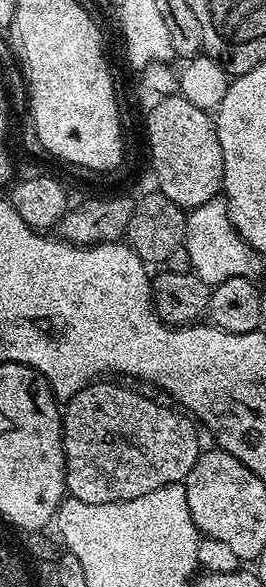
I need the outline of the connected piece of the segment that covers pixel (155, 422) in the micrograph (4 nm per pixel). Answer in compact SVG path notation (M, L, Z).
M88 382L61 412L69 495L90 504L125 502L170 484L183 484L201 451L196 421L131 388L103 383L107 382Z

